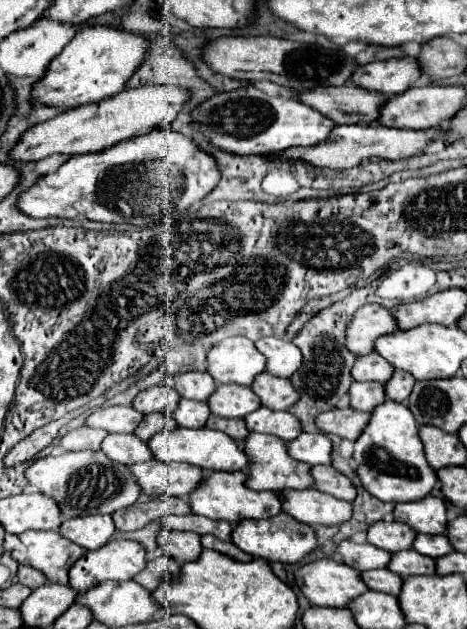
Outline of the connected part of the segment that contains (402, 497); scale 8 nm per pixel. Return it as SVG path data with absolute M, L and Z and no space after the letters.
M386 400L382 406L372 410L368 426L356 440L354 456L358 462L356 476L364 490L384 502L414 502L422 500L436 484L436 472L424 458L424 446L418 438L418 426L408 406L394 400Z

